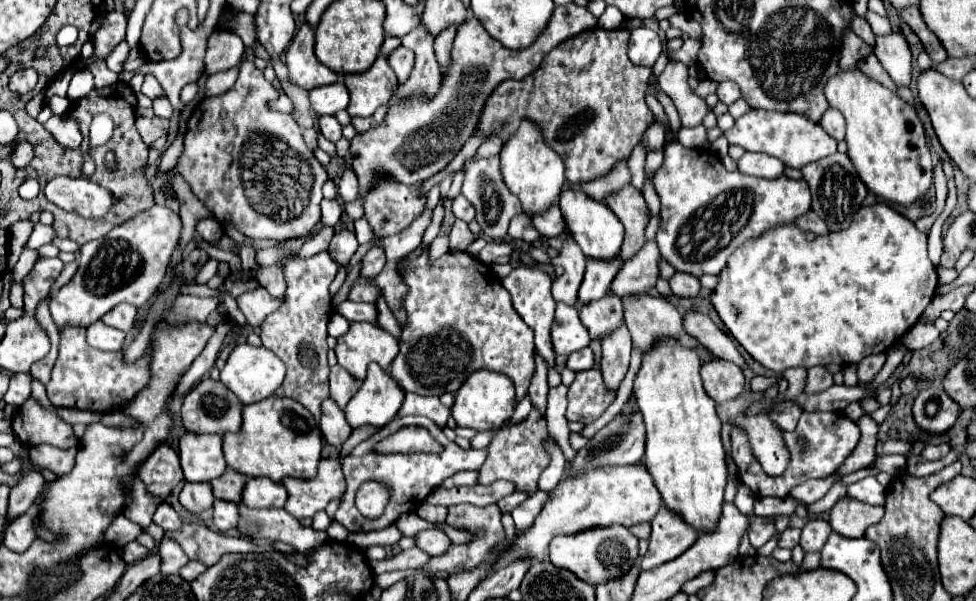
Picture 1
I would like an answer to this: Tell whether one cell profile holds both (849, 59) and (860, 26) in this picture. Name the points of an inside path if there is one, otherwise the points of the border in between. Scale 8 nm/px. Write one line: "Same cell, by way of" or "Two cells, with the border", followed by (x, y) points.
Two cells, with the border (851, 29), (855, 32), (855, 34), (857, 34), (857, 36), (859, 36), (859, 38), (862, 38), (873, 49)

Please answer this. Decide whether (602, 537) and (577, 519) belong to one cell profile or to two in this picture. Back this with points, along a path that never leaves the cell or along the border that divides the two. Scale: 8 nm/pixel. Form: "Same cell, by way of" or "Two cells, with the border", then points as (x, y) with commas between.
Two cells, with the border (548, 558), (551, 541), (555, 539), (556, 536), (577, 535), (580, 532), (588, 531), (592, 528), (612, 527), (613, 525), (629, 527)

